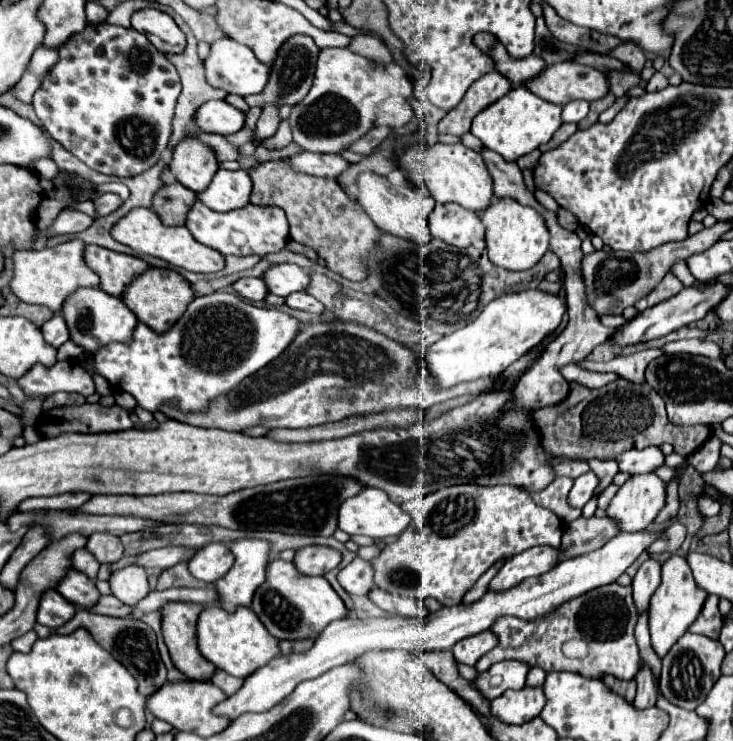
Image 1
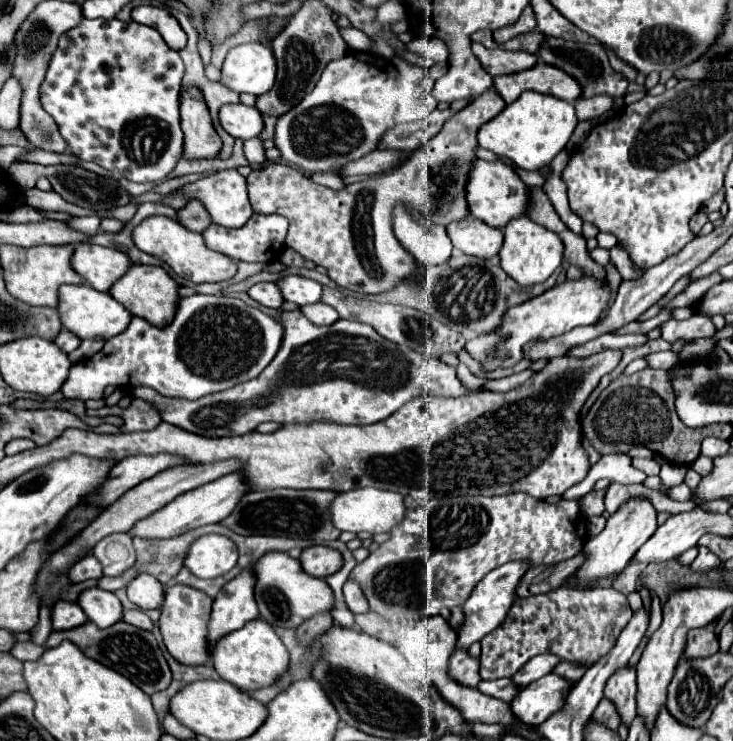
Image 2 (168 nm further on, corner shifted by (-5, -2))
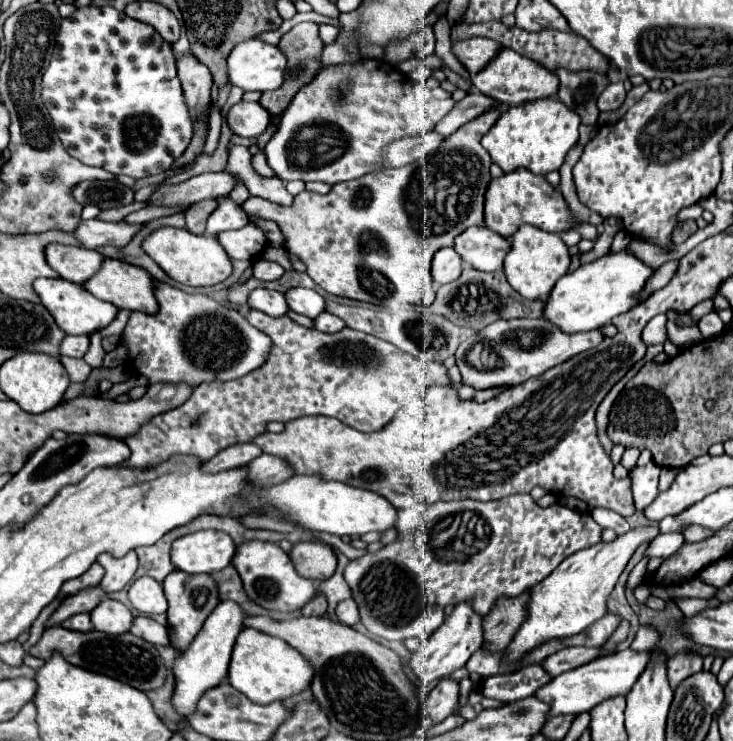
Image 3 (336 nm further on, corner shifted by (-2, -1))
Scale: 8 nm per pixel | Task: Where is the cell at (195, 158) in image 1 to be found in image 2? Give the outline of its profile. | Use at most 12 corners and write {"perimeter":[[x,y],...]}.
{"perimeter":[[199,91],[181,93],[183,157],[217,159],[221,139]]}

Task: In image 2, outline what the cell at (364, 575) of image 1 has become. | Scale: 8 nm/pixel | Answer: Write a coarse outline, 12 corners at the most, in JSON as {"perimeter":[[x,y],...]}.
{"perimeter":[[355,579],[343,593],[355,615],[369,611],[367,597]]}

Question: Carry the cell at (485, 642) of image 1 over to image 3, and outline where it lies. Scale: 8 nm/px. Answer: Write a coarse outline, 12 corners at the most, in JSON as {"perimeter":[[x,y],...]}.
{"perimeter":[[442,678],[430,690],[424,714],[432,724],[454,714],[458,682]]}

